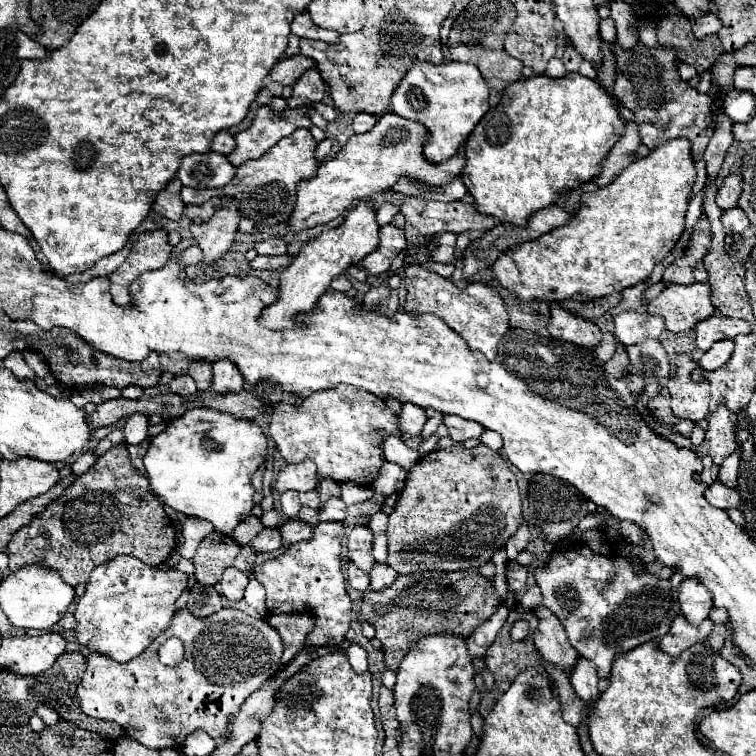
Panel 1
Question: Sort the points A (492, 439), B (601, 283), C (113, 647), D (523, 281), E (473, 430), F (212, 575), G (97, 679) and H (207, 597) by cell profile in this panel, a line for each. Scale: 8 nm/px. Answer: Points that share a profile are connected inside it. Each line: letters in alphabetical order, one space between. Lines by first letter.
A
B D
C
E
F
G
H

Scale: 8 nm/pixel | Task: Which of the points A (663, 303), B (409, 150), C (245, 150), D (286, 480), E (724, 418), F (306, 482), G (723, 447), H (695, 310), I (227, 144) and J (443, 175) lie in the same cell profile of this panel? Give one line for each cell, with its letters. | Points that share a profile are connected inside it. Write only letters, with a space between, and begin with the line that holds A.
A H
B J
C
D F
E G
I

